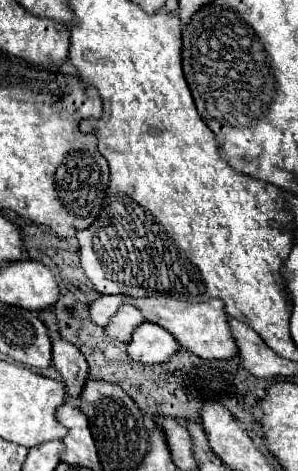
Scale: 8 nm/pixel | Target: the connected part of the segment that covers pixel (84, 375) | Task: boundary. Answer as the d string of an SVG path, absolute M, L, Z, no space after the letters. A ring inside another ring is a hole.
M52 339L52 363L62 375L62 383L70 397L78 397L88 381L88 365L80 349L64 339Z

